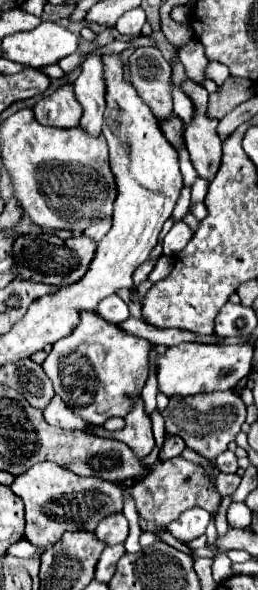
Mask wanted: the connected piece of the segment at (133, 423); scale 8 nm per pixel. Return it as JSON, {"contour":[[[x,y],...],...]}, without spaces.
{"contour":[[[140,397],[134,403],[134,409],[130,411],[130,415],[126,415],[126,427],[122,431],[112,433],[102,427],[98,427],[98,431],[102,433],[102,437],[112,437],[116,441],[126,443],[138,459],[146,459],[154,449],[152,423],[150,423],[150,417],[144,413],[144,403]]]}

